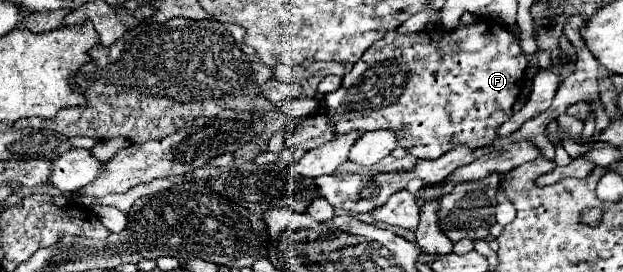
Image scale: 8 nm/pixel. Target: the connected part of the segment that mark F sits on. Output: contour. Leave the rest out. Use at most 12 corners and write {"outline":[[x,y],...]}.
{"outline":[[478,20],[392,30],[326,76],[334,134],[428,160],[488,144],[528,66]]}

